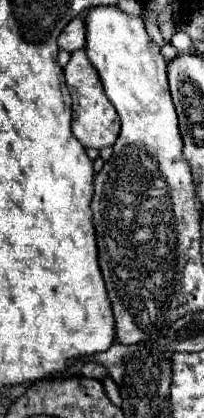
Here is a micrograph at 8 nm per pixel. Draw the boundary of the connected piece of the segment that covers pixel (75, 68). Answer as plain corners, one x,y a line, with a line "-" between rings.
77,50
71,54
71,60
65,66
65,80
67,80
67,88
71,92
73,98
73,134
75,138
85,146
85,148
105,148
105,146
113,146
117,136
119,136
119,116
113,108
113,104
109,102
109,98
105,96
105,90
101,86
99,74
95,70
95,66
89,62
85,50

